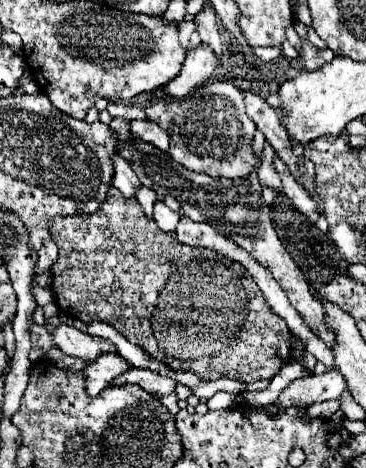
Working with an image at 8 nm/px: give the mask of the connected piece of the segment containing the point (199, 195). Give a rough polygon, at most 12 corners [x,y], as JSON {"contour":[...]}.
{"contour":[[109,126],[143,186],[173,196],[185,216],[219,228],[273,274],[327,346],[323,304],[271,222],[257,168],[217,178],[173,164]]}

